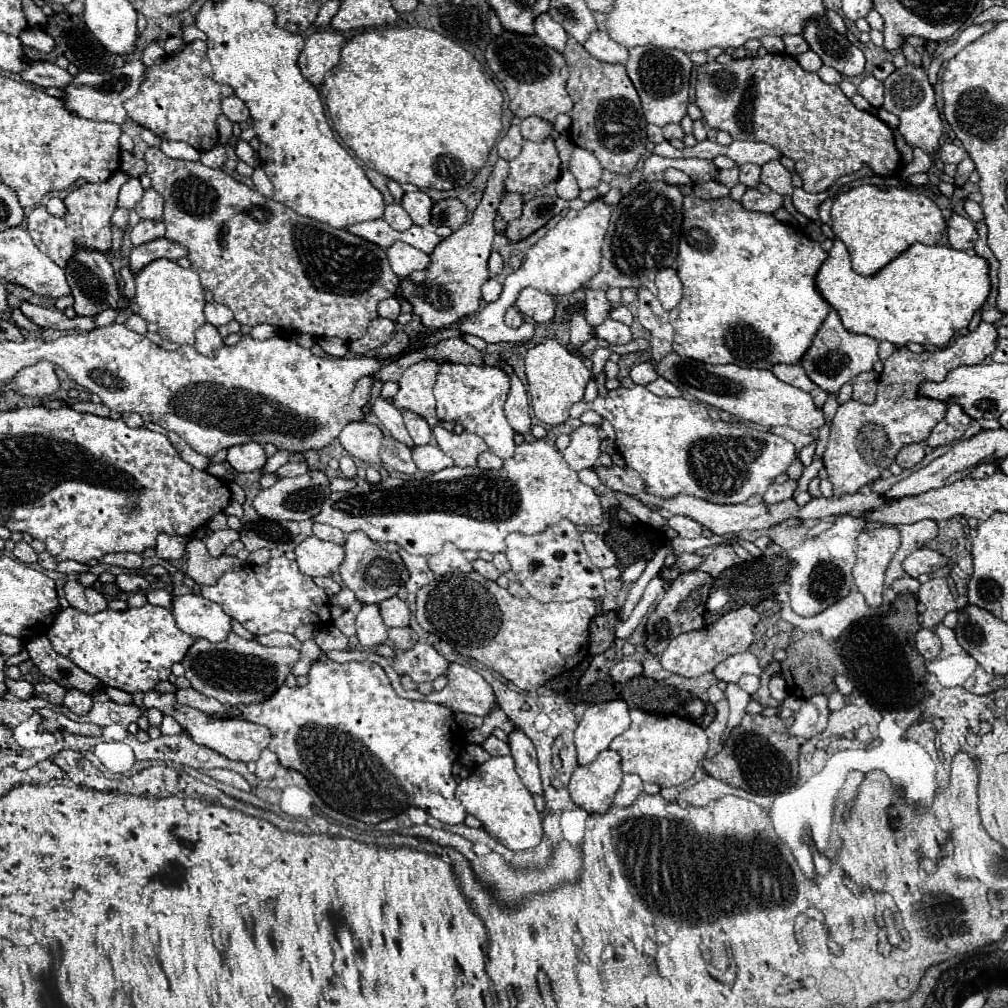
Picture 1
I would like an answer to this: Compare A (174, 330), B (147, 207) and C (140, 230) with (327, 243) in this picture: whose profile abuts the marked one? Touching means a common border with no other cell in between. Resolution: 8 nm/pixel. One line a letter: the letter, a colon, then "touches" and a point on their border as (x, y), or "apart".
A: touches (198, 277)
B: touches (161, 198)
C: touches (165, 228)

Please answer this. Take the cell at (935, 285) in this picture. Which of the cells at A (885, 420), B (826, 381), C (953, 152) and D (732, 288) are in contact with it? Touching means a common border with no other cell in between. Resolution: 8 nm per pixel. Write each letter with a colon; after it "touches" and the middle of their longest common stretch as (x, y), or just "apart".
A: touches (948, 342)
B: touches (853, 331)
C: apart
D: touches (817, 285)

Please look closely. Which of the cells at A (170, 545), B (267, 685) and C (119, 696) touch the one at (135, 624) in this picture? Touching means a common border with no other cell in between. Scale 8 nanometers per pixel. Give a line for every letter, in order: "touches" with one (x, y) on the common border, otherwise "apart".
A: apart
B: touches (188, 650)
C: touches (117, 688)

